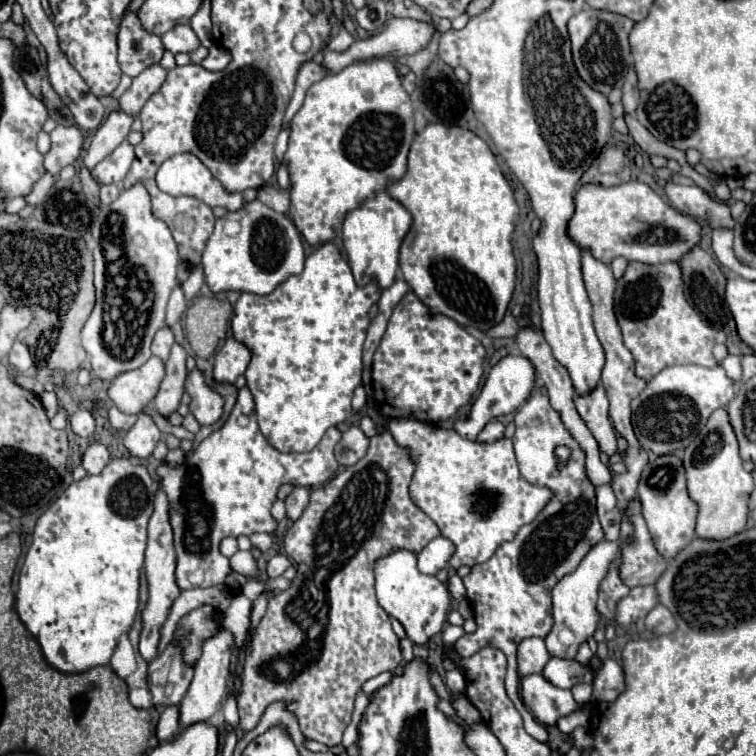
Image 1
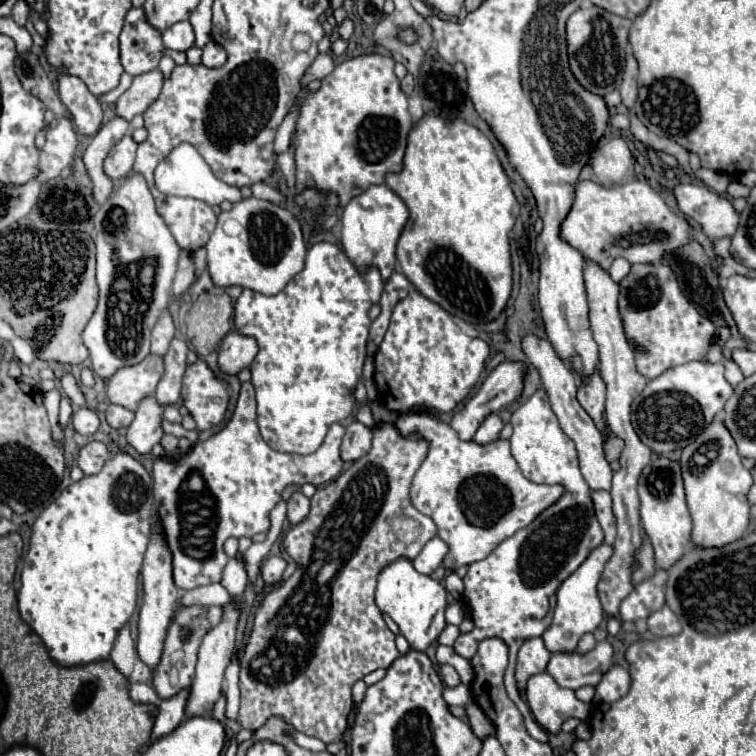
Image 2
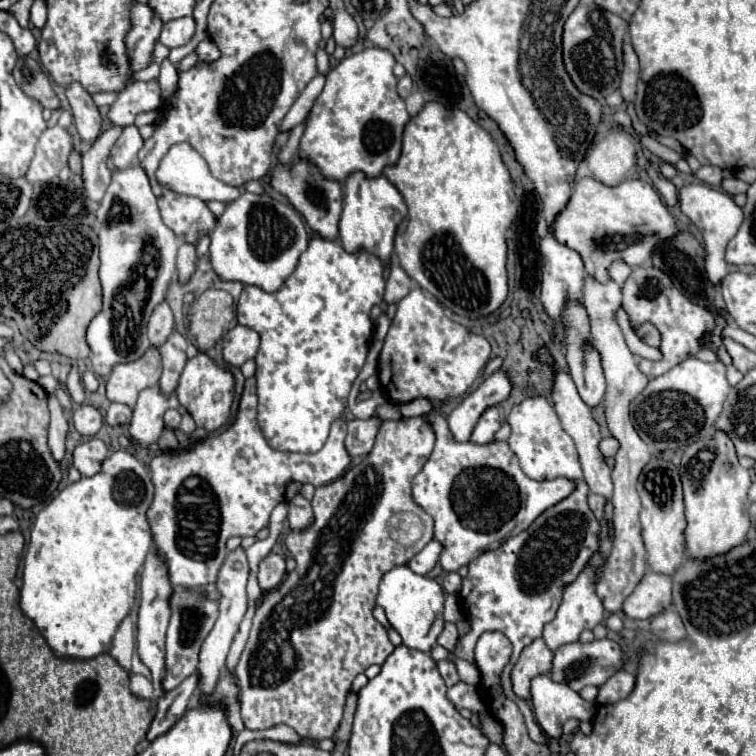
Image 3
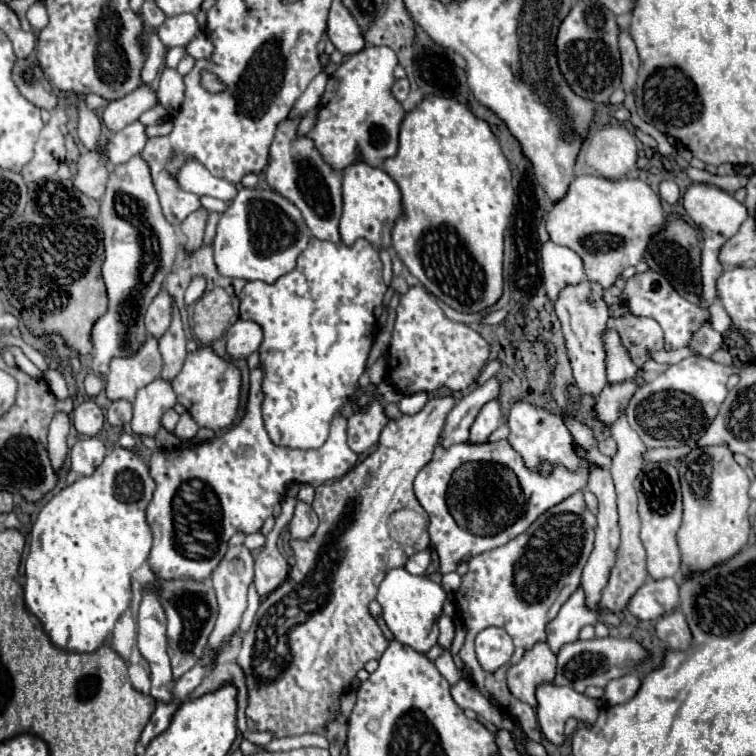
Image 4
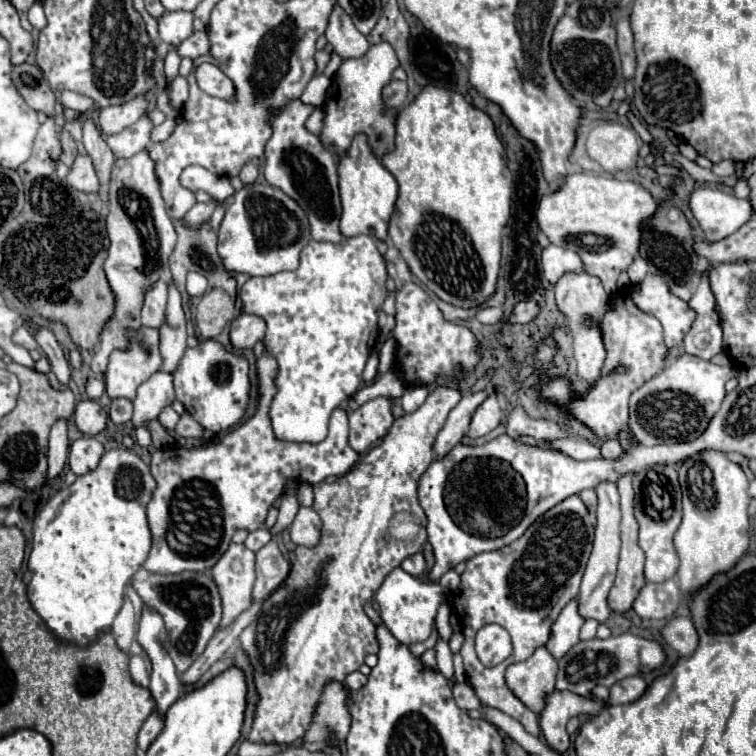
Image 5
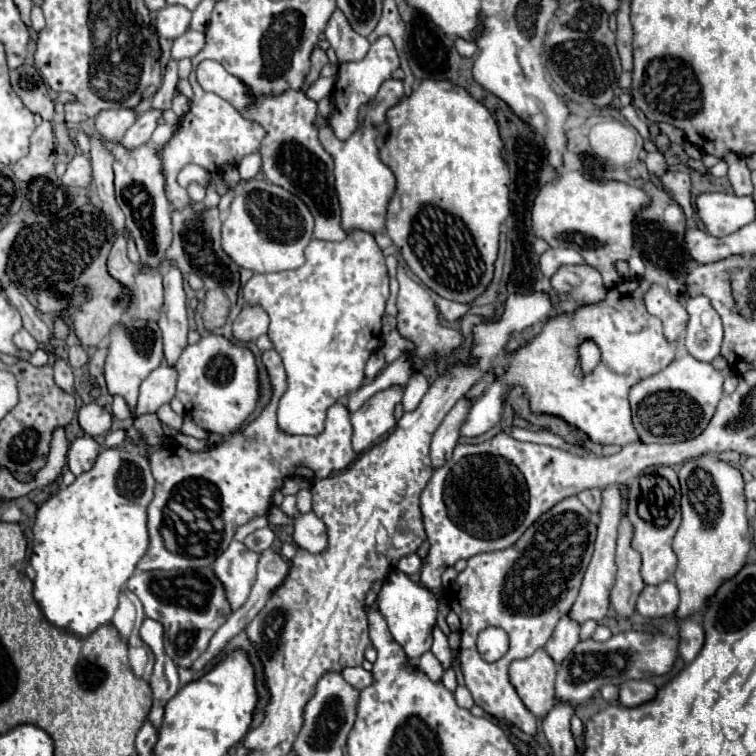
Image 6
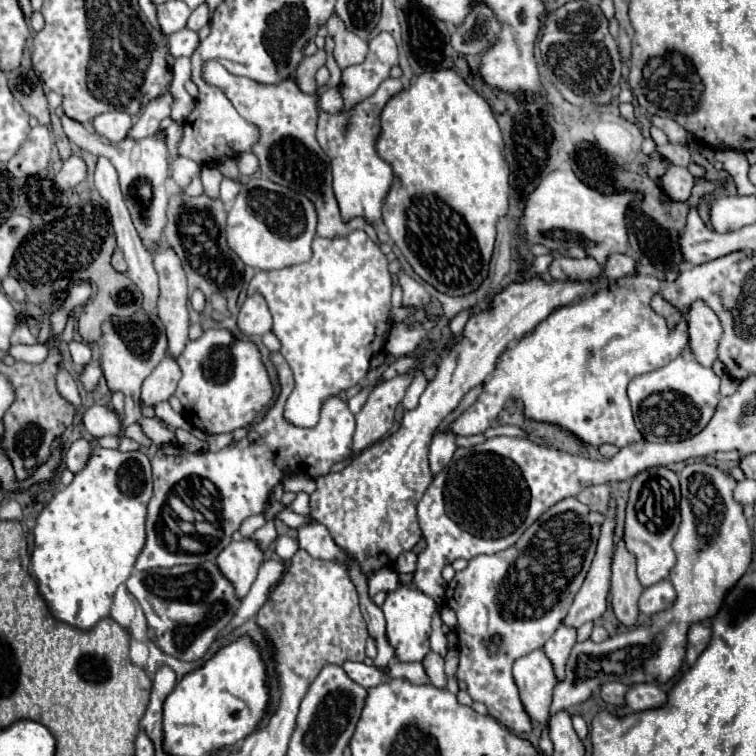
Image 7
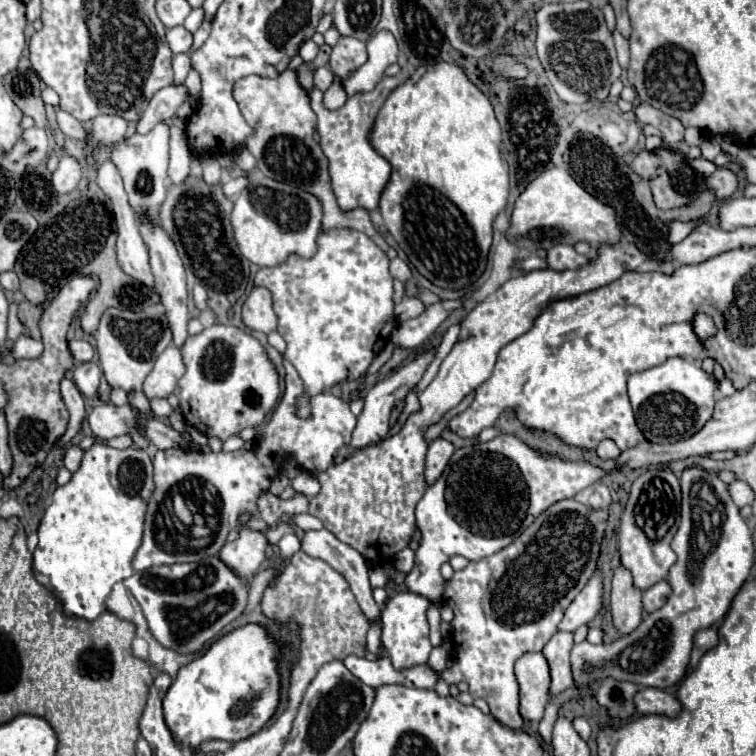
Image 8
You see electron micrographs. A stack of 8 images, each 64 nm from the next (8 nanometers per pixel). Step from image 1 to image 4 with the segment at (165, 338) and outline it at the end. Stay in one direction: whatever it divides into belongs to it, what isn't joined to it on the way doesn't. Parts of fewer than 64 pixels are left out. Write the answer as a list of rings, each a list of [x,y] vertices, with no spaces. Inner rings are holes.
[[[164,290],[150,304],[144,322],[146,322],[148,334],[152,338],[156,338],[156,340],[160,340],[168,332],[170,322],[172,322],[172,306],[170,306],[170,298],[168,298],[168,294]]]

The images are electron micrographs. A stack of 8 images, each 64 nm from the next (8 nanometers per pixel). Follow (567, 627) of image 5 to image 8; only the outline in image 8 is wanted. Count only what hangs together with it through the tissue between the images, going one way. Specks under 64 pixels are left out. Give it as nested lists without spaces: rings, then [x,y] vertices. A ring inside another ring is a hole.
[[[556,632],[548,644],[544,646],[542,654],[546,656],[550,664],[552,674],[552,696],[572,686],[572,674],[570,674],[570,650],[572,650],[572,632]]]

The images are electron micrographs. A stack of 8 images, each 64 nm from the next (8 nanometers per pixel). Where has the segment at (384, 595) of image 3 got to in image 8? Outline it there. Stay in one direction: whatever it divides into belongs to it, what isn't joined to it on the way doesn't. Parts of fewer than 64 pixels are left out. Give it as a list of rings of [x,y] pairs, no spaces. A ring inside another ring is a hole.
[[[404,590],[390,596],[390,600],[382,608],[382,646],[386,648],[394,668],[410,668],[416,664],[426,664],[432,644],[428,640],[428,620],[426,610],[430,606],[430,600]]]

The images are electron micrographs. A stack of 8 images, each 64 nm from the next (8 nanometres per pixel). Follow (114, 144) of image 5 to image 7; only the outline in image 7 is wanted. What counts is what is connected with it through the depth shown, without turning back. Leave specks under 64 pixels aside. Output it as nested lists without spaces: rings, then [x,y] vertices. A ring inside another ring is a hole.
[[[166,94],[166,96],[160,98],[160,100],[156,100],[156,98],[150,100],[150,102],[146,104],[142,116],[138,118],[138,122],[130,128],[128,138],[132,138],[132,140],[142,140],[142,138],[152,136],[152,134],[158,130],[162,118],[168,118],[168,116],[170,116],[170,108],[172,108],[172,96],[170,96],[170,94]]]

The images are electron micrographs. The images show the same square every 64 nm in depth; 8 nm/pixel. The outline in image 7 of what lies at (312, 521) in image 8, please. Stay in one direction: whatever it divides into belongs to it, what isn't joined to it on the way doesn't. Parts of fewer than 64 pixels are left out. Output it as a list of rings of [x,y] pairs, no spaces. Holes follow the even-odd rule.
[[[282,510],[282,512],[278,512],[276,514],[276,518],[278,520],[282,520],[286,526],[290,526],[290,528],[298,528],[300,524],[304,524],[304,520],[306,520],[306,516],[300,516],[300,514],[294,514],[292,510]]]

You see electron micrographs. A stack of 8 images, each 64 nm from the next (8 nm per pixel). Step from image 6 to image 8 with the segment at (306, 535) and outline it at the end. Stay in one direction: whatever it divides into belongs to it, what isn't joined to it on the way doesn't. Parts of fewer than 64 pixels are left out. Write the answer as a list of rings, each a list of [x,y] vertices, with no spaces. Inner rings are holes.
[[[322,528],[322,530],[304,532],[302,550],[312,558],[320,558],[320,560],[328,562],[350,582],[350,588],[352,588],[364,616],[370,620],[370,624],[374,624],[380,618],[382,610],[374,602],[372,588],[368,582],[368,564],[354,548],[348,548],[348,544],[336,540],[336,536],[332,532]]]

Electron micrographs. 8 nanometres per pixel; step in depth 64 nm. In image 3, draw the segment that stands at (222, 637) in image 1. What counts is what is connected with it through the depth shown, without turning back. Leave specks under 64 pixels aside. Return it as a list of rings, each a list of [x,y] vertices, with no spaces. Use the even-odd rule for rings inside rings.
[[[236,548],[234,552],[230,552],[226,556],[226,560],[218,572],[218,580],[216,580],[216,586],[222,594],[222,598],[218,602],[220,604],[220,616],[218,616],[212,632],[206,636],[202,650],[200,650],[200,662],[198,662],[198,690],[200,690],[200,694],[206,694],[206,696],[212,694],[216,688],[216,682],[224,670],[230,644],[232,644],[232,640],[238,632],[238,626],[244,618],[244,612],[248,608],[248,604],[246,604],[246,582],[248,582],[248,560],[246,560],[244,550]]]

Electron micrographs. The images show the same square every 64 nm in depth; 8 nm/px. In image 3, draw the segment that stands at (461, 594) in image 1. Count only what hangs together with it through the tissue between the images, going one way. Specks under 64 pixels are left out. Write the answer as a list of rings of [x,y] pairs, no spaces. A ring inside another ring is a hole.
[[[448,572],[448,574],[444,576],[442,588],[444,588],[446,594],[454,594],[454,596],[458,596],[458,592],[460,592],[460,588],[462,588],[462,578],[460,578],[456,572]]]

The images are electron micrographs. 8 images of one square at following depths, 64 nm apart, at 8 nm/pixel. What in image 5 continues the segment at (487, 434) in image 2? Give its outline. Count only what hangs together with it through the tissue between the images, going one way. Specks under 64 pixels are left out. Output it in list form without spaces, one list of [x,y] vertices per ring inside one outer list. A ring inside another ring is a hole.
[[[490,394],[480,406],[478,410],[474,412],[472,416],[472,422],[470,422],[470,430],[468,430],[468,436],[470,438],[480,438],[488,432],[492,432],[502,420],[502,410],[498,406],[498,398],[496,394]]]

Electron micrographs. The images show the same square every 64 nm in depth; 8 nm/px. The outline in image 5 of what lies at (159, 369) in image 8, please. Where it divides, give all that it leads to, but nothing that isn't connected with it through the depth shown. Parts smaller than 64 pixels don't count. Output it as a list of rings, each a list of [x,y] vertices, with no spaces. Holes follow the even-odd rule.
[[[160,370],[138,388],[138,396],[134,400],[134,416],[132,416],[134,428],[140,426],[146,428],[148,422],[156,420],[158,414],[172,402],[174,402],[172,374]]]

